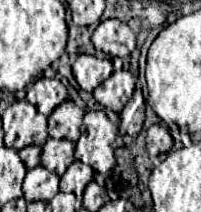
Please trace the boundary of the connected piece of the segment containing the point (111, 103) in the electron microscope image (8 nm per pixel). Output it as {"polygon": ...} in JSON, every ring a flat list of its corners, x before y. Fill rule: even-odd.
{"polygon":[[127,70,114,71,108,79,94,89,94,99,104,105,106,109,112,109,114,113,120,113,135,90,136,77]]}

